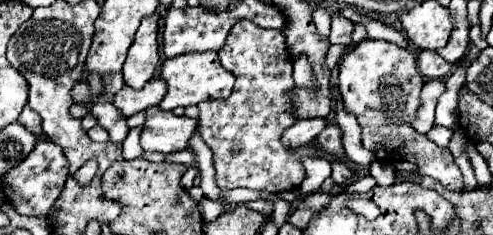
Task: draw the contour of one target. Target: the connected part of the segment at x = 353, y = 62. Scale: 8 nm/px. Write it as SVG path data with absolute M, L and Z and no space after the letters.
M366 38L340 62L338 90L344 100L344 110L354 114L362 126L362 146L384 164L408 160L418 166L418 174L440 180L446 190L462 190L462 172L450 150L442 150L426 134L418 134L410 124L420 108L422 86L424 78L418 74L414 54L386 40Z

